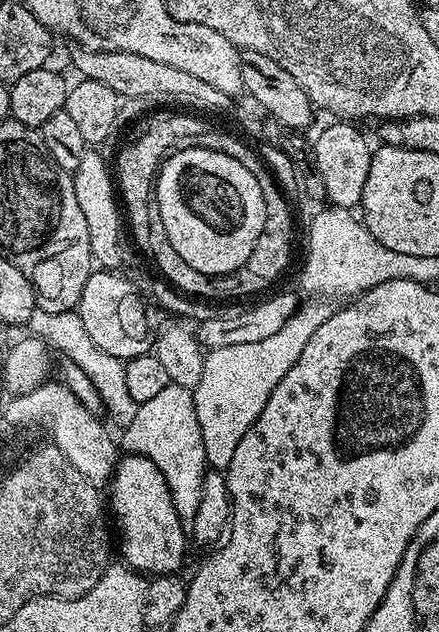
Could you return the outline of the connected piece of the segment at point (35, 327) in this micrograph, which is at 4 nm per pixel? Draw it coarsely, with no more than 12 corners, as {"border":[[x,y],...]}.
{"border":[[34,309],[29,333],[72,360],[118,428],[136,416],[123,359],[92,344],[77,312]]}

